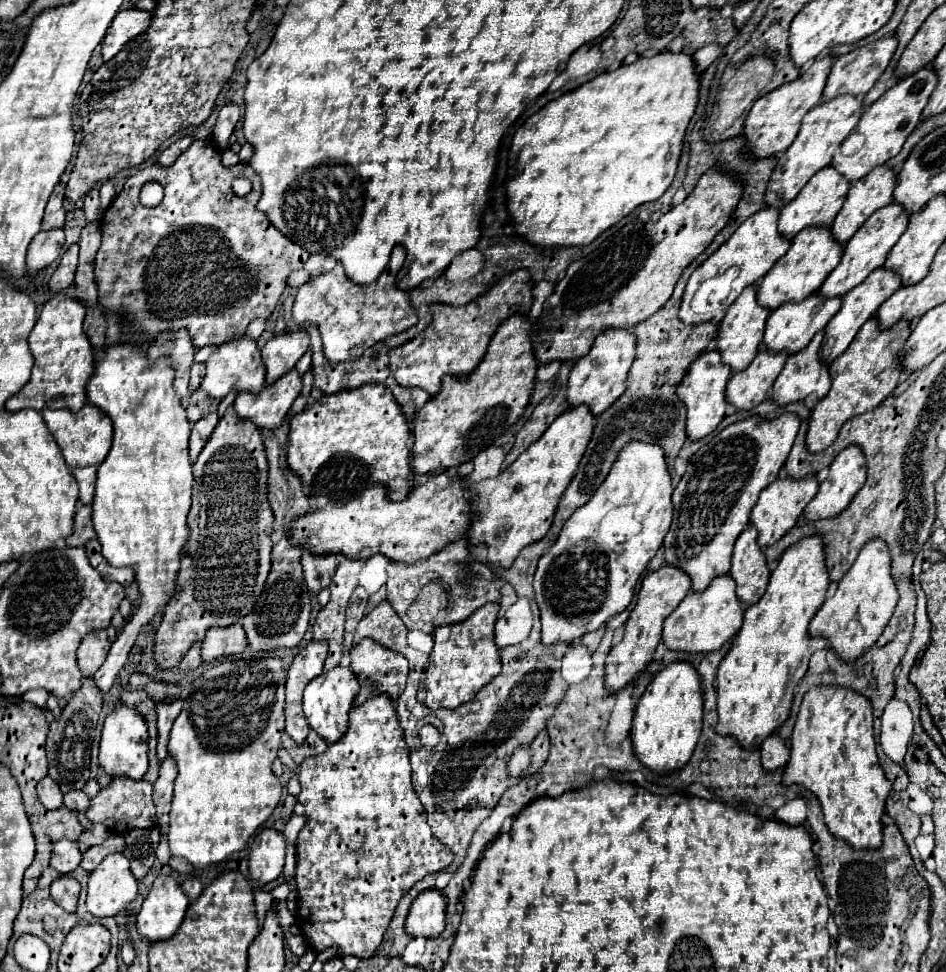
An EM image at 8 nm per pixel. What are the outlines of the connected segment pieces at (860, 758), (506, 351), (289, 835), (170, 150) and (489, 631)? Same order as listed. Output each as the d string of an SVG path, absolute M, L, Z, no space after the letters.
M814 686L804 694L798 718L796 718L796 726L790 738L790 762L784 768L784 778L782 778L784 786L804 786L806 790L810 790L822 806L822 812L826 814L826 826L830 830L830 834L834 838L844 840L848 846L852 846L854 850L876 850L882 846L882 814L884 814L884 806L886 806L886 798L890 794L890 782L884 776L882 766L878 764L878 756L876 756L876 740L874 740L874 732L872 732L872 706L868 706L866 698L860 698L860 694L852 694L852 690L840 690L838 686Z
M512 316L492 336L482 362L464 378L444 376L442 390L414 416L412 470L436 474L470 462L494 444L522 416L536 382L536 358L530 344L532 324L526 316Z
M298 818L298 820L290 820L288 824L286 824L286 828L284 828L284 838L286 838L286 842L288 844L294 844L296 842L296 836L298 836L298 832L300 832L300 828L304 826L304 818Z
M180 138L180 140L176 140L174 144L170 144L160 156L158 156L158 160L156 160L156 164L158 166L172 166L174 162L176 162L176 158L180 156L180 152L184 150L184 148L188 148L192 144L192 138Z
M484 604L468 620L456 626L442 626L434 632L434 650L430 652L426 668L426 700L424 704L432 710L458 708L470 702L482 686L496 678L502 670L500 650L494 646L494 624L498 618L498 604Z

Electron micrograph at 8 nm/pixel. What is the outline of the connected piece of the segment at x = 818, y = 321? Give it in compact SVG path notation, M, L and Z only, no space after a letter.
M816 294L808 296L802 302L794 302L794 304L784 304L780 308L776 308L768 320L766 320L766 328L764 328L764 348L768 352L786 352L786 354L796 354L802 348L808 346L808 342L812 340L812 336L820 330L824 330L824 326L830 322L830 318L840 310L840 298L830 298L824 300Z

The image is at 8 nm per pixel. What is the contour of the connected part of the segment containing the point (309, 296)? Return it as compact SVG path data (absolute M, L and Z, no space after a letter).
M394 246L392 258L386 266L386 270L378 276L372 284L354 284L346 274L340 262L330 270L324 272L304 286L298 288L292 316L296 324L316 324L322 336L324 344L324 356L338 364L356 360L362 356L362 352L376 342L394 336L398 332L408 330L418 322L418 314L414 306L408 300L408 294L400 288L396 288L396 274L400 272L404 264L406 250L404 246Z

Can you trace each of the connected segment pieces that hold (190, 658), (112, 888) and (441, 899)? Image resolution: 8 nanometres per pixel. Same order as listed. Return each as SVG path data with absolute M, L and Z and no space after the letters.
M194 642L192 648L184 654L182 662L180 662L180 670L182 672L188 672L188 670L194 670L202 664L202 658L200 658L200 642Z
M108 854L88 880L88 912L96 918L116 916L136 898L138 886L124 854Z
M424 890L412 904L406 918L406 932L412 936L438 938L446 928L448 898L440 890Z

